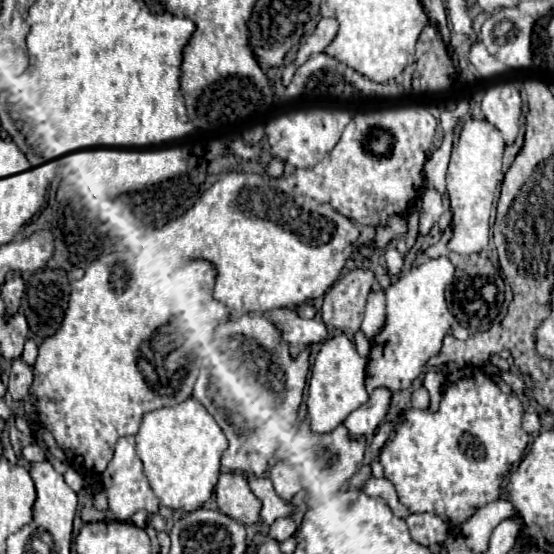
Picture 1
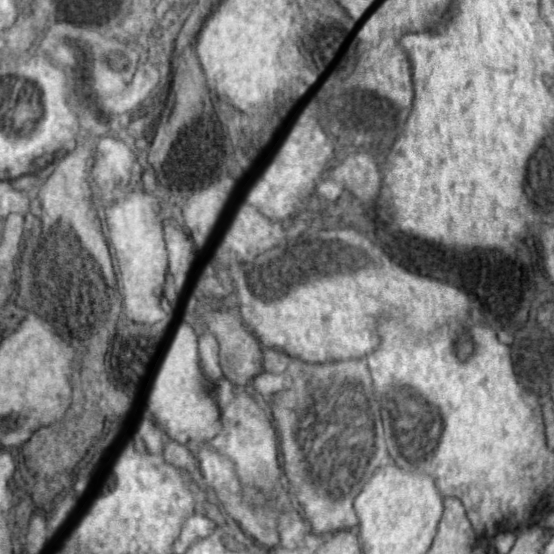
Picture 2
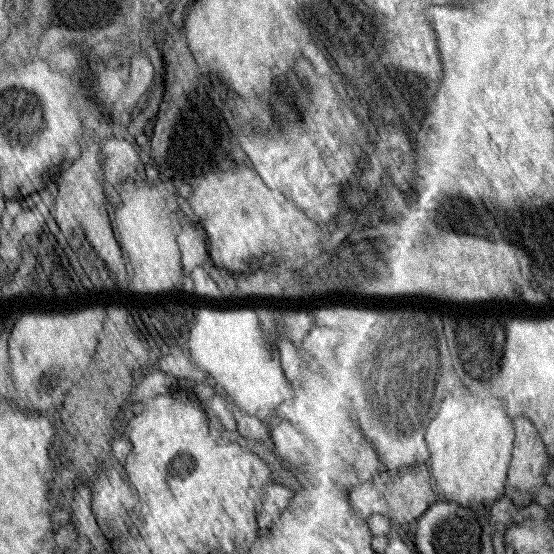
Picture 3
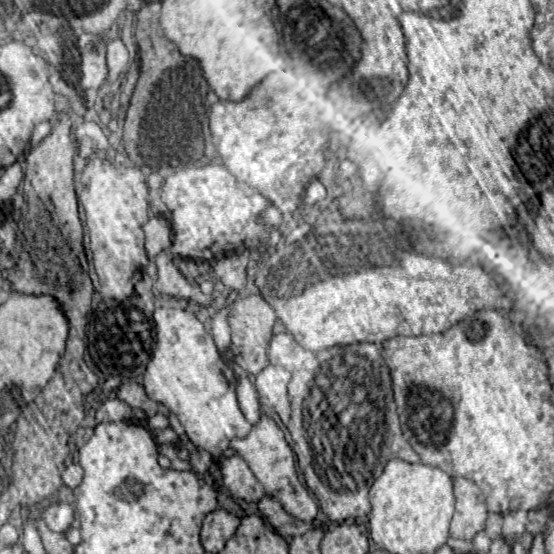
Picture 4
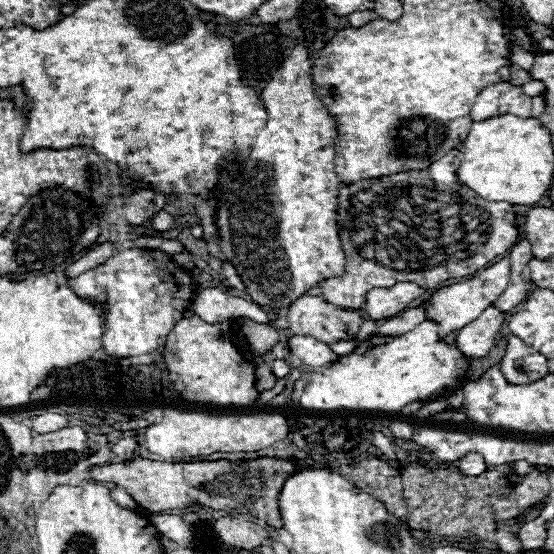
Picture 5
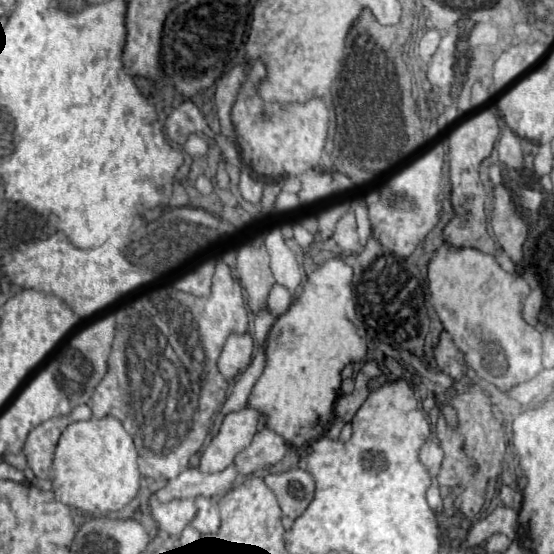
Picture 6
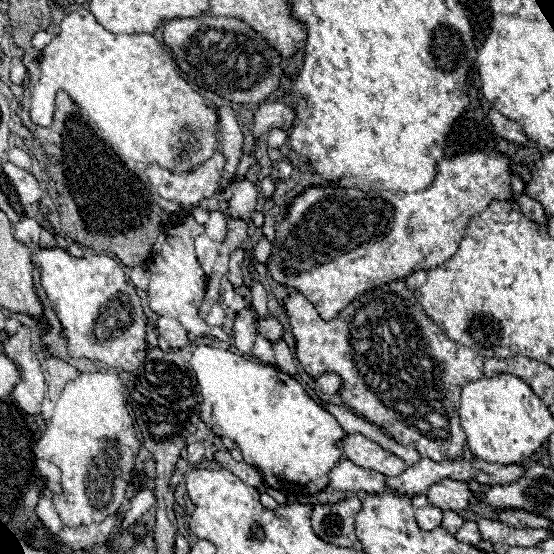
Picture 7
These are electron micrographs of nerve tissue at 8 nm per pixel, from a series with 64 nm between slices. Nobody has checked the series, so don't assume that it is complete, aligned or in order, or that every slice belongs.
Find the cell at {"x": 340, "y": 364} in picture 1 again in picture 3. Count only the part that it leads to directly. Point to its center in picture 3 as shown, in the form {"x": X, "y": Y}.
{"x": 317, "y": 411}

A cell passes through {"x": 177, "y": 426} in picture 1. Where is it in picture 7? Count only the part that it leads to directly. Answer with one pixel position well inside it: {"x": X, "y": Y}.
{"x": 506, "y": 422}

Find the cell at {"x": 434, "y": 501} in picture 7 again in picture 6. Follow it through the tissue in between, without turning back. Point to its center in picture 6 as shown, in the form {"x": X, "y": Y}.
{"x": 175, "y": 515}

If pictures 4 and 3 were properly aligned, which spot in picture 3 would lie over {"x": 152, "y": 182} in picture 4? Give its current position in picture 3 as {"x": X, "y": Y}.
{"x": 185, "y": 193}

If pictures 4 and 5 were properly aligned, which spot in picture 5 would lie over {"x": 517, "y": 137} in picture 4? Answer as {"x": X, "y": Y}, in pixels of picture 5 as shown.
{"x": 143, "y": 38}

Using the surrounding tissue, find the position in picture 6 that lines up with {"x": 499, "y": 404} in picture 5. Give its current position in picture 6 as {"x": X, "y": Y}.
{"x": 327, "y": 471}

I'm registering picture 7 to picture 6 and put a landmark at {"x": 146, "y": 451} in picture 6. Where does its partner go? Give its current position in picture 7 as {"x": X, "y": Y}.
{"x": 452, "y": 424}

